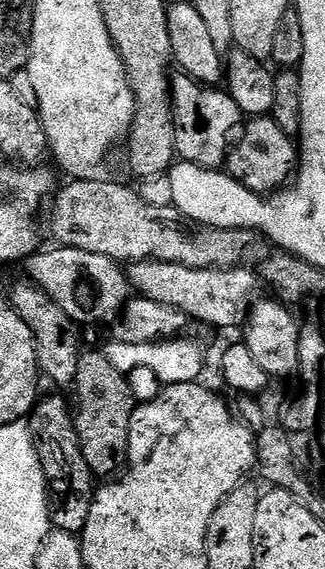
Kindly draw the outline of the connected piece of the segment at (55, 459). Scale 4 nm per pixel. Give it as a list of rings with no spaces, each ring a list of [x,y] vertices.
[[[59,397],[42,398],[36,407],[30,412],[28,424],[31,429],[36,450],[40,455],[40,461],[46,478],[48,479],[50,493],[49,521],[56,528],[69,533],[80,534],[85,528],[87,513],[90,512],[93,492],[95,490],[95,479],[92,472],[88,469],[85,458],[82,457],[80,443],[77,433],[73,428],[72,414],[66,403]]]

